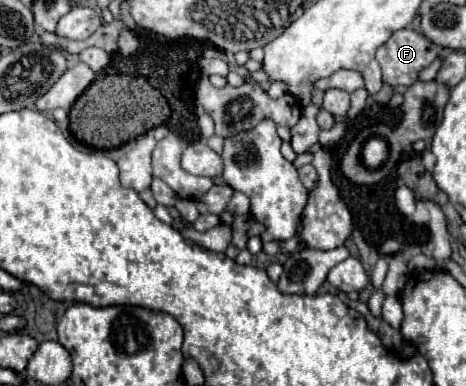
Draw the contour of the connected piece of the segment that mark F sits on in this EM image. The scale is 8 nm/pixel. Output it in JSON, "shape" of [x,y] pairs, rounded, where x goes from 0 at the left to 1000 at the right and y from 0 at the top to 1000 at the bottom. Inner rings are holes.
{"shape":[[[886,75],[848,80],[830,111],[809,127],[809,158],[822,179],[822,215],[886,220],[899,189],[929,163],[942,122]]]}

